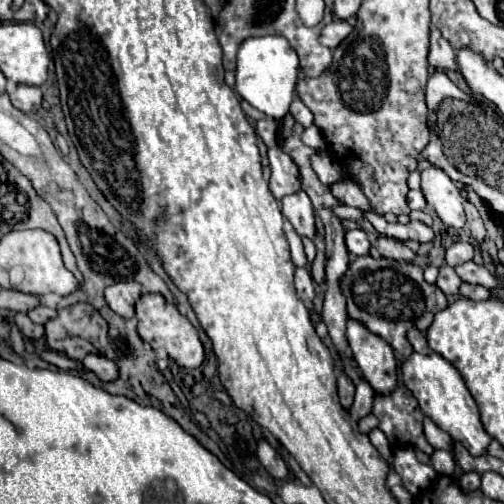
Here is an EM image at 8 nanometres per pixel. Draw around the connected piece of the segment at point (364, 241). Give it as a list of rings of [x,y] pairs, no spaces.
[[[359,227],[347,231],[345,243],[347,243],[349,253],[353,253],[353,255],[367,255],[369,253],[369,247],[371,247],[367,233],[363,229],[359,229]]]

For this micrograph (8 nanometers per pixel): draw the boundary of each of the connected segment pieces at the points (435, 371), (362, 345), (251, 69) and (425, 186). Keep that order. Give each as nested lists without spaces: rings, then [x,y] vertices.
[[[411,353],[401,363],[401,379],[403,379],[403,385],[417,399],[423,415],[429,417],[439,429],[447,431],[455,441],[461,441],[471,455],[483,455],[487,451],[491,437],[485,433],[481,425],[477,403],[473,401],[459,371],[447,359],[443,359],[437,353],[429,353],[429,355]]]
[[[347,319],[347,341],[371,387],[377,393],[391,393],[397,385],[397,361],[393,349],[355,319]]]
[[[279,35],[249,37],[245,39],[245,43],[241,43],[237,53],[235,91],[243,99],[247,99],[255,109],[263,111],[267,117],[283,119],[289,113],[289,105],[293,101],[297,73],[299,73],[299,59],[285,37]]]
[[[427,167],[421,171],[421,191],[427,203],[435,209],[437,217],[455,229],[465,225],[463,197],[449,175],[439,167]]]

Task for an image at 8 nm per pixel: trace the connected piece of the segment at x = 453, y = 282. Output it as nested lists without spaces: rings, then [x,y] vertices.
[[[443,263],[439,267],[439,277],[437,277],[437,283],[435,283],[445,295],[457,295],[459,293],[459,285],[461,285],[461,279],[459,275],[453,271],[453,267],[449,267],[447,263]]]

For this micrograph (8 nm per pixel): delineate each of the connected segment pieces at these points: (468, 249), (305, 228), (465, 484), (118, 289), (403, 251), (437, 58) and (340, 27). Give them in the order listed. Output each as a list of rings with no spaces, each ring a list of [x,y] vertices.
[[[453,243],[449,249],[447,249],[447,255],[445,255],[445,261],[453,267],[461,265],[461,263],[467,263],[473,259],[473,245],[471,243]]]
[[[297,191],[291,195],[285,195],[281,199],[281,213],[291,221],[293,229],[301,237],[315,237],[315,215],[313,215],[313,205],[311,199],[307,197],[305,191]]]
[[[463,473],[461,479],[459,479],[459,485],[461,485],[461,489],[463,489],[465,493],[473,493],[473,491],[479,489],[481,477],[479,477],[477,473]]]
[[[115,283],[105,289],[105,299],[109,307],[121,315],[123,319],[131,319],[135,315],[135,299],[131,297],[127,283]]]
[[[381,235],[377,239],[375,247],[387,259],[395,259],[395,261],[413,261],[415,259],[415,253],[407,245],[403,245],[401,241],[397,241],[397,239],[389,239],[389,237]]]
[[[431,25],[431,45],[429,45],[429,65],[433,69],[451,69],[455,71],[457,69],[457,63],[455,63],[455,49],[449,45],[447,39],[443,39],[441,31],[437,31],[437,27]]]
[[[333,19],[329,25],[323,27],[319,41],[321,41],[321,45],[325,45],[325,47],[329,47],[329,49],[335,49],[335,47],[351,33],[351,29],[353,29],[353,27],[351,27],[347,21]]]

